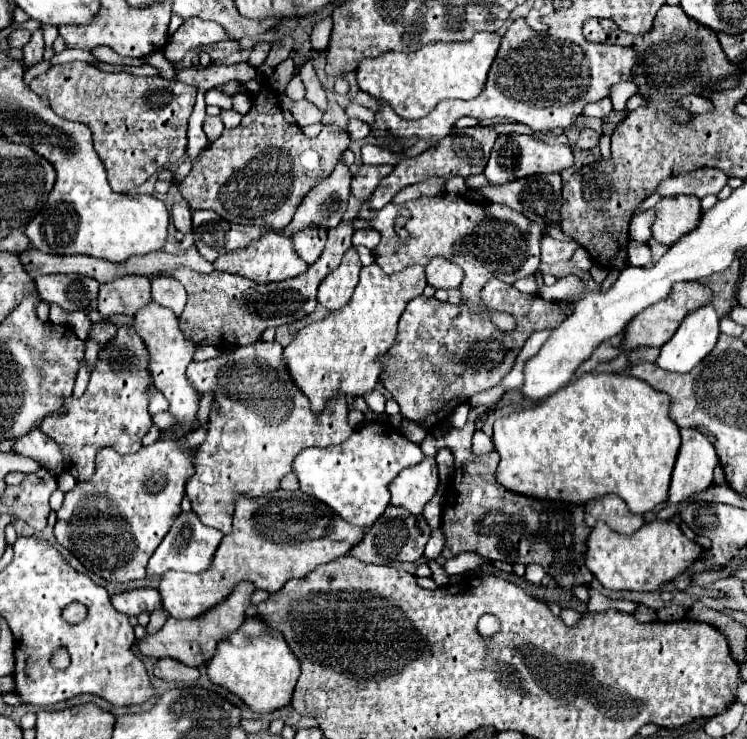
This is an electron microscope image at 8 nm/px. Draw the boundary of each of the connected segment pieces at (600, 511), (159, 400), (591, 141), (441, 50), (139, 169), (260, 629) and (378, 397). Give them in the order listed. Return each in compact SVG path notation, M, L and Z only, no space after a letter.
M603 496L585 506L585 524L593 528L597 522L605 522L619 534L633 534L643 526L643 516L631 514L625 502L617 496Z
M153 382L149 384L149 412L151 414L157 414L157 412L163 412L163 410L167 410L167 400L165 400L165 396L153 386Z
M583 128L581 134L579 134L579 138L577 138L575 148L577 148L577 150L591 150L591 148L595 148L597 144L599 144L599 134L593 132L591 128Z
M481 32L471 42L433 42L411 54L387 52L379 58L365 58L357 68L357 84L369 96L387 102L403 120L417 120L427 116L441 100L471 100L479 96L491 62L497 56L499 42L501 36L497 32Z
M69 62L49 68L31 80L29 88L49 98L49 106L63 118L81 122L93 132L99 154L113 190L129 192L155 172L177 164L187 150L187 120L197 90L183 82L167 82L161 76L141 78L127 72L101 72L93 64Z
M249 618L241 624L241 628L235 634L231 634L227 640L223 640L219 644L215 656L207 662L207 674L213 684L223 686L231 694L239 696L245 702L245 706L251 708L253 712L273 712L273 710L289 706L291 696L293 696L293 688L299 678L299 662L293 656L293 652L289 650L287 642L283 640L281 634L269 630L261 620Z
M377 390L369 392L369 394L365 396L365 402L367 402L367 406L369 406L373 412L385 412L385 398L383 398L383 394L379 394Z

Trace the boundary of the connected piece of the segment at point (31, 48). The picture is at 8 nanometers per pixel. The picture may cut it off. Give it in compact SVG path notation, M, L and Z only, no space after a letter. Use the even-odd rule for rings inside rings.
M37 30L33 32L29 44L23 48L23 64L27 64L27 68L39 64L43 60L43 32Z

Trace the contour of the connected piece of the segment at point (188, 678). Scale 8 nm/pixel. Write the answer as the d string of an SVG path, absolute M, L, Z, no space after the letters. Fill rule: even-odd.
M161 658L155 668L153 668L155 676L161 680L185 680L185 682L193 682L199 678L199 670L181 664L179 660L173 658Z

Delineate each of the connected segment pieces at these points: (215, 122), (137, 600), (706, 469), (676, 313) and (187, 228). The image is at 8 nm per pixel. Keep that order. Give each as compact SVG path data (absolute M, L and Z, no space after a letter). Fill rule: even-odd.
M207 116L207 120L205 120L205 134L207 134L207 138L209 138L209 142L213 142L215 138L219 138L219 134L223 132L223 122L221 122L221 118L217 118L217 116Z
M141 588L141 590L131 590L123 594L113 594L111 602L117 612L125 616L139 616L141 612L155 612L155 608L161 606L159 592L155 588Z
M681 428L681 448L675 460L667 506L679 504L713 482L713 468L719 464L713 444L695 428Z
M679 282L673 286L671 294L661 300L655 302L653 306L649 306L647 310L643 310L639 316L635 316L629 326L625 328L625 340L623 340L623 350L629 352L633 348L639 346L663 346L679 328L679 322L683 322L683 318L687 314L691 314L691 310L697 310L699 306L707 306L713 302L713 290L709 286L703 286L699 282Z
M175 204L171 216L173 216L173 224L179 232L183 232L183 234L191 232L191 210L185 204Z

